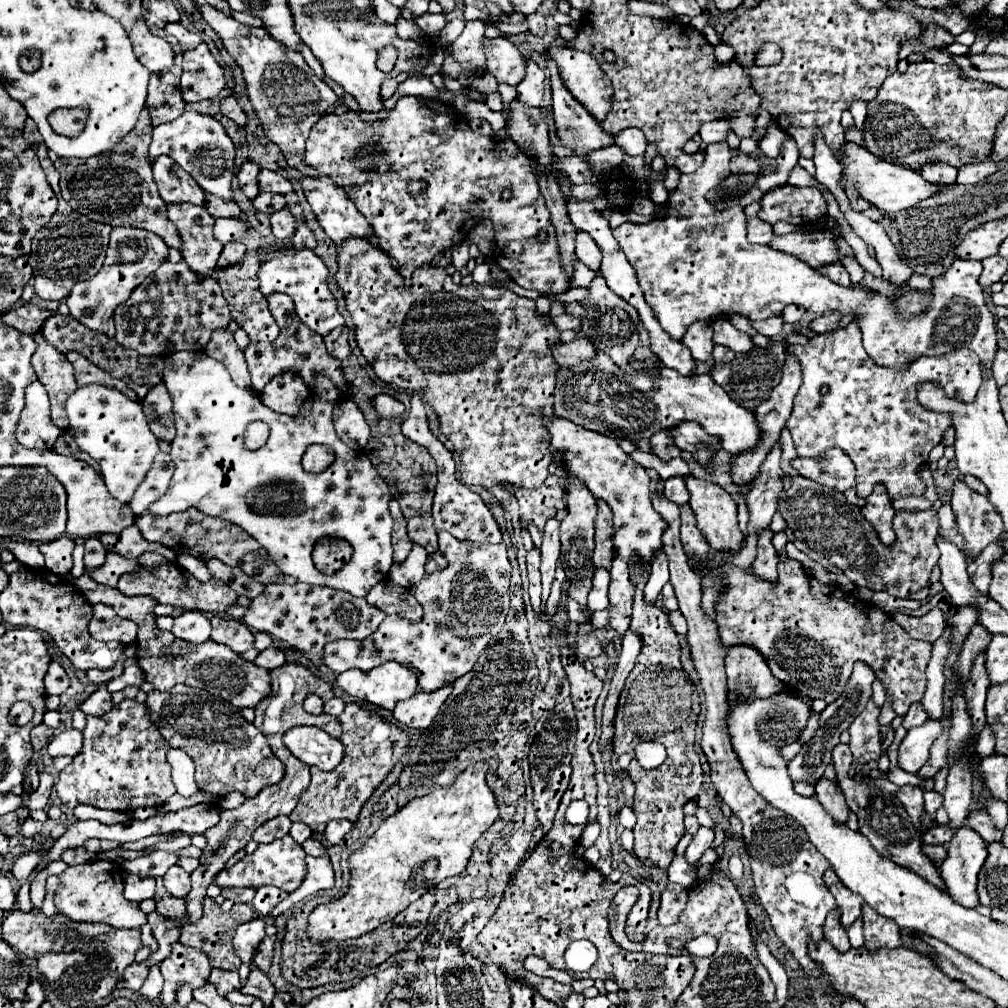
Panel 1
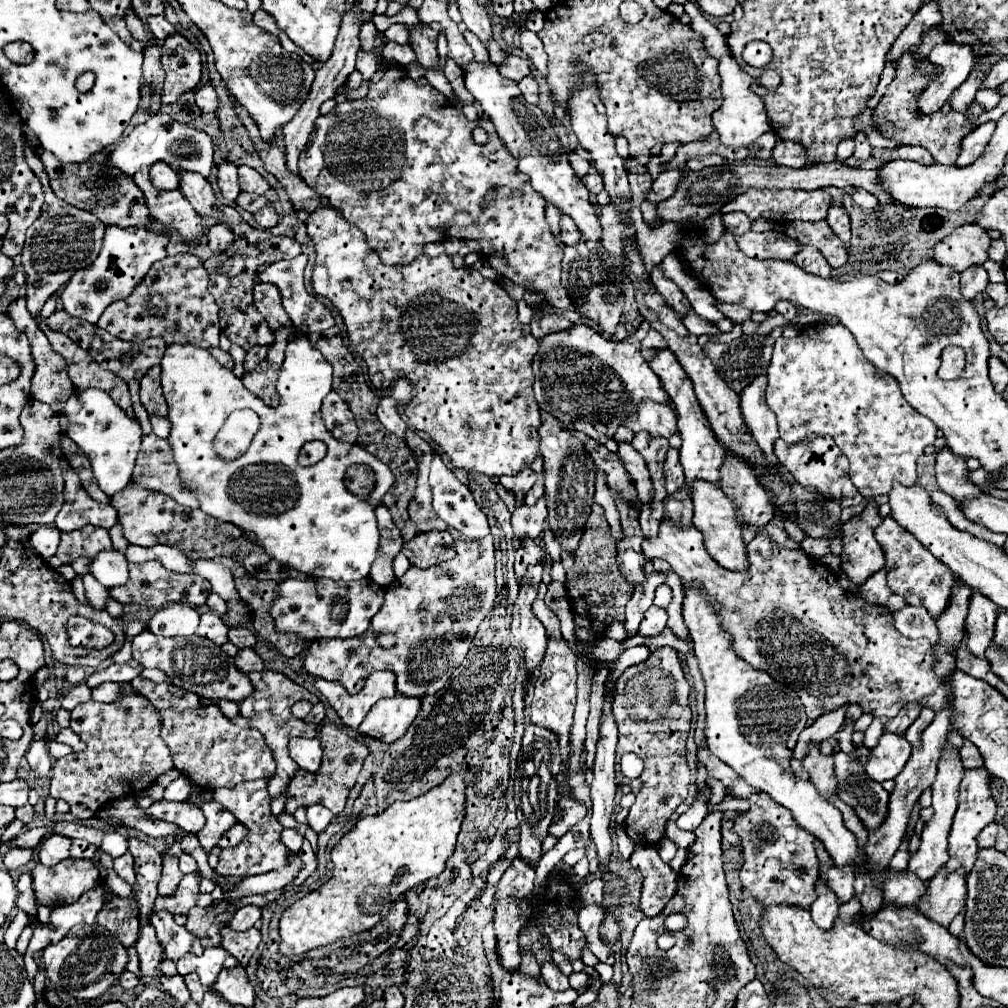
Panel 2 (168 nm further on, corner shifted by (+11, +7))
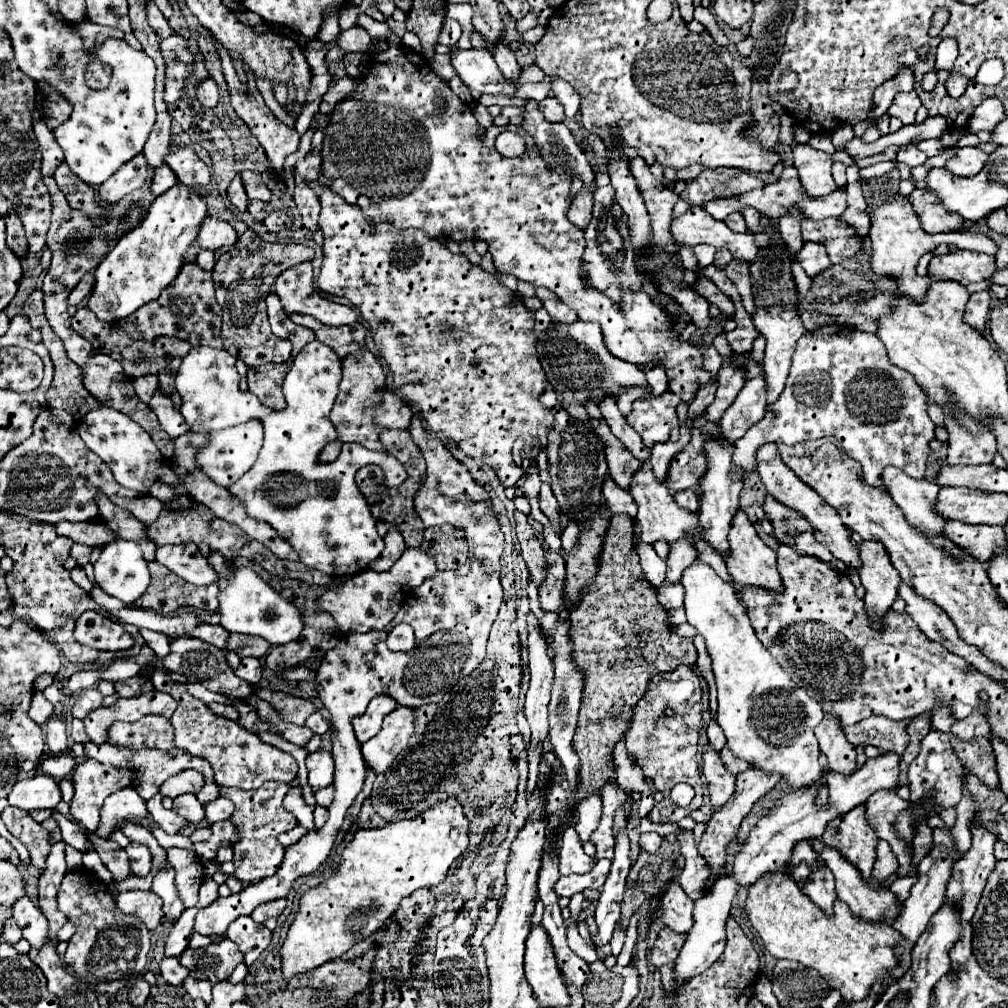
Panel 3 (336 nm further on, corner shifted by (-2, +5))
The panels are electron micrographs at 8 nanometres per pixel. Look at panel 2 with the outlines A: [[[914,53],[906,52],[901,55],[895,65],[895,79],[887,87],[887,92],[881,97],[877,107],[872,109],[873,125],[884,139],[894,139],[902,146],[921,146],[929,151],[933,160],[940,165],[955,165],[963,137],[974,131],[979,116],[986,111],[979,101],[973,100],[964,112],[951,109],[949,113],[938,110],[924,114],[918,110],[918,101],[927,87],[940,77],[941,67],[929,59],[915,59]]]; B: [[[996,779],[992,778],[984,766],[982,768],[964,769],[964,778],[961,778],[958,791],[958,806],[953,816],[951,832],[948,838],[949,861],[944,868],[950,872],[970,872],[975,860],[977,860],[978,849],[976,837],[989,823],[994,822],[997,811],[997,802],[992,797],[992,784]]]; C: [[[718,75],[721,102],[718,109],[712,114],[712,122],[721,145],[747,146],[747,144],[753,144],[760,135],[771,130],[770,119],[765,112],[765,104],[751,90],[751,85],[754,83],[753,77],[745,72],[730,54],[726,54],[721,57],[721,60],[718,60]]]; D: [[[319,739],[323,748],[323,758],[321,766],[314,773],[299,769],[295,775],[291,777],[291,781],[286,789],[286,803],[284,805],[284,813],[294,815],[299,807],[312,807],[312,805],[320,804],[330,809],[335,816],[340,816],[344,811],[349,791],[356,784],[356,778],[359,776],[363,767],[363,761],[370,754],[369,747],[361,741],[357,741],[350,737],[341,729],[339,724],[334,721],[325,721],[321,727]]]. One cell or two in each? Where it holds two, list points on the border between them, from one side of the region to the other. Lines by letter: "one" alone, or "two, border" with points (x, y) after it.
A: one
B: one
C: one
D: one

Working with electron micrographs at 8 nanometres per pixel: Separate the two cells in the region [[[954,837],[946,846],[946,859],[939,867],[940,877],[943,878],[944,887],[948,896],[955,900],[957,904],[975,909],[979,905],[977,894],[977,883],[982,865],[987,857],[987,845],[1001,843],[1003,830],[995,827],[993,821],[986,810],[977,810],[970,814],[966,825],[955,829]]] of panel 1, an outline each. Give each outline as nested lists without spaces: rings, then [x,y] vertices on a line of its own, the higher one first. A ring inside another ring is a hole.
[[[977,810],[970,814],[966,825],[980,835],[981,840],[984,840],[987,845],[1002,841],[1003,830],[995,827],[995,821],[991,819],[986,810]]]
[[[964,825],[955,829],[954,837],[946,846],[946,859],[939,867],[940,877],[943,878],[944,887],[948,896],[955,900],[957,904],[975,909],[979,905],[979,896],[977,894],[977,883],[982,865],[987,857],[987,843],[981,840],[981,836]]]

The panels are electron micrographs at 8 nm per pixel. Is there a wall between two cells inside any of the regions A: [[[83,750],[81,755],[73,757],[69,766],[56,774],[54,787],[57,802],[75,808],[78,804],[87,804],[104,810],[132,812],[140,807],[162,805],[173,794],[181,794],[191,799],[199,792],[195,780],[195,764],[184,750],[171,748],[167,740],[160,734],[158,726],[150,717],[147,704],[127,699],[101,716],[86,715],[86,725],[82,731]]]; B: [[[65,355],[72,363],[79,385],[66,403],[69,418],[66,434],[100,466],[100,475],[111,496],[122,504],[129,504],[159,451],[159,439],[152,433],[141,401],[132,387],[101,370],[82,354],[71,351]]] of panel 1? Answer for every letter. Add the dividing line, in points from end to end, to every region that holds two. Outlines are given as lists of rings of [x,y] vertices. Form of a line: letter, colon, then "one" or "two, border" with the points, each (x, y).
A: two, border (171, 748), (166, 754), (166, 759), (170, 766), (170, 776), (176, 793)
B: two, border (79, 386), (87, 383), (99, 383), (108, 387), (114, 387), (137, 401)

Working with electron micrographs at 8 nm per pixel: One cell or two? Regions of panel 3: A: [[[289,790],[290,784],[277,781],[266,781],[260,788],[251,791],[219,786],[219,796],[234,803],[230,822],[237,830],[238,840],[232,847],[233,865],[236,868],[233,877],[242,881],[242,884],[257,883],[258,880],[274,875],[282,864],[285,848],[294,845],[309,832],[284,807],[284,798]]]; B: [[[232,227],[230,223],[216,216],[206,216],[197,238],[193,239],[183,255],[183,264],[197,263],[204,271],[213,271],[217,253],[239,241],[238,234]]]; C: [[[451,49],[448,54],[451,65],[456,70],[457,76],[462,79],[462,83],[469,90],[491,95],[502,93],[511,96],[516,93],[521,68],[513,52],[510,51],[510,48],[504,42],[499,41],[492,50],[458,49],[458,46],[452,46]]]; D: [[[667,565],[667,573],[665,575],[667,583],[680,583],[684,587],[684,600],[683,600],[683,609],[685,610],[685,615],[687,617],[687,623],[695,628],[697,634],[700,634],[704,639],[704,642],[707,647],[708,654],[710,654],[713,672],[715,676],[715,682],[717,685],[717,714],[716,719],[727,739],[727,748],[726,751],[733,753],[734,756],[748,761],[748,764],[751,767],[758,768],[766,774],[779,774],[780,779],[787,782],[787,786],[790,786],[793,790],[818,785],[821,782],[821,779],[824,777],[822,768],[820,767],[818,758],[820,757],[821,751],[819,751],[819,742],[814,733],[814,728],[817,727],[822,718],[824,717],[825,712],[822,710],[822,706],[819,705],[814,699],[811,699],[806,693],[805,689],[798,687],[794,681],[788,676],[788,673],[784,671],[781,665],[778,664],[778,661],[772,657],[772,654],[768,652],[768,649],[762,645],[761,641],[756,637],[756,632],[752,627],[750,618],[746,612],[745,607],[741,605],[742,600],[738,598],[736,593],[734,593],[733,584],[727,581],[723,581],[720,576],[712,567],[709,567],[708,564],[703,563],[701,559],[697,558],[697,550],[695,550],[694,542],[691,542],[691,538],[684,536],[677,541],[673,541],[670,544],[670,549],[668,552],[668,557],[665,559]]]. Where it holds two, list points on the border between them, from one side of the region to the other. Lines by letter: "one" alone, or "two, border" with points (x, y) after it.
A: two, border (299, 824), (296, 824), (289, 830), (285, 830), (277, 837), (277, 841), (284, 848)
B: two, border (216, 253), (203, 249), (196, 256), (197, 262)
C: two, border (491, 50), (490, 53), (499, 70), (516, 84)
D: two, border (696, 557), (694, 562), (682, 572), (679, 579), (680, 582)

